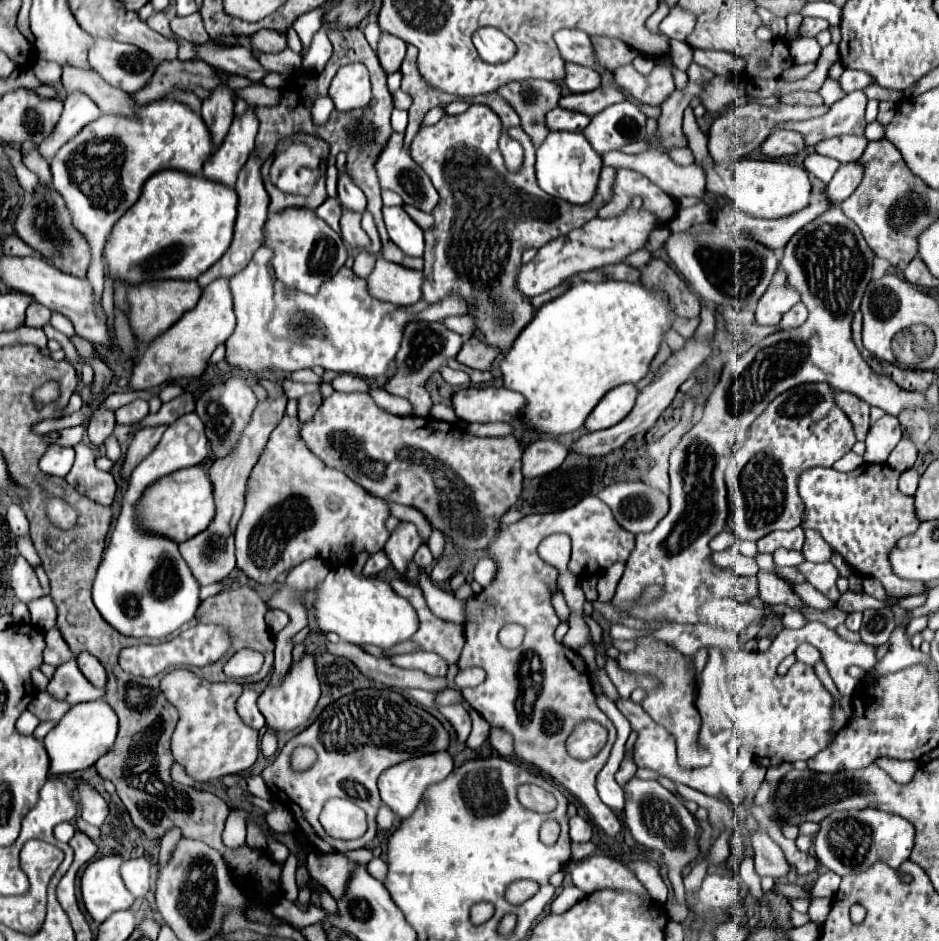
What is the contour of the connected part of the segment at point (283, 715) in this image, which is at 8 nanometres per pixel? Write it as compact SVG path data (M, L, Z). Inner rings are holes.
M304 653L300 661L292 661L290 671L286 673L280 685L266 685L258 697L258 707L266 717L266 723L274 731L292 731L300 725L308 725L312 711L320 699L320 681L316 675L316 659L312 653Z

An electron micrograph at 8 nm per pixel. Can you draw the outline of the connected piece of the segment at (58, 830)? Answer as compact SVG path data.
M58 823L58 827L54 827L54 837L62 843L68 843L74 833L76 833L76 827L72 823Z

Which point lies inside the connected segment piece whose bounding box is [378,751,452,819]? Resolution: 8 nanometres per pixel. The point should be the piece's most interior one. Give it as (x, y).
(402, 786)

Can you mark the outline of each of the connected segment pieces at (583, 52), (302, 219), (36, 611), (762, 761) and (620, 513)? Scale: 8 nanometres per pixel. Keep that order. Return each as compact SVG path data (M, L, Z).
M566 29L566 31L556 31L554 41L560 49L560 57L566 63L582 63L582 59L588 59L588 43L590 37L582 31L576 29Z
M286 207L278 213L270 213L264 225L262 245L272 247L274 251L270 263L276 277L290 289L310 295L316 295L324 279L330 279L330 271L334 275L346 261L346 245L342 237L324 219L320 219L316 211L304 207Z
M42 597L36 599L34 603L28 605L30 615L32 615L32 625L38 627L42 633L46 633L50 627L56 625L56 611L54 611L54 603L50 603L50 597Z
M810 621L802 629L780 631L770 649L764 653L728 649L728 657L724 655L724 665L728 673L728 691L732 695L728 715L732 717L732 723L736 723L736 749L748 751L752 761L760 767L776 767L798 759L812 759L818 751L826 749L832 739L832 695L822 687L814 669L804 663L794 663L784 677L776 673L780 661L794 653L800 643L812 643L820 651L842 696L852 697L860 684L848 675L849 666L857 665L869 671L878 663L874 645L850 643L820 621Z
M612 483L598 497L612 509L614 519L630 533L652 531L668 513L668 493L646 483Z

